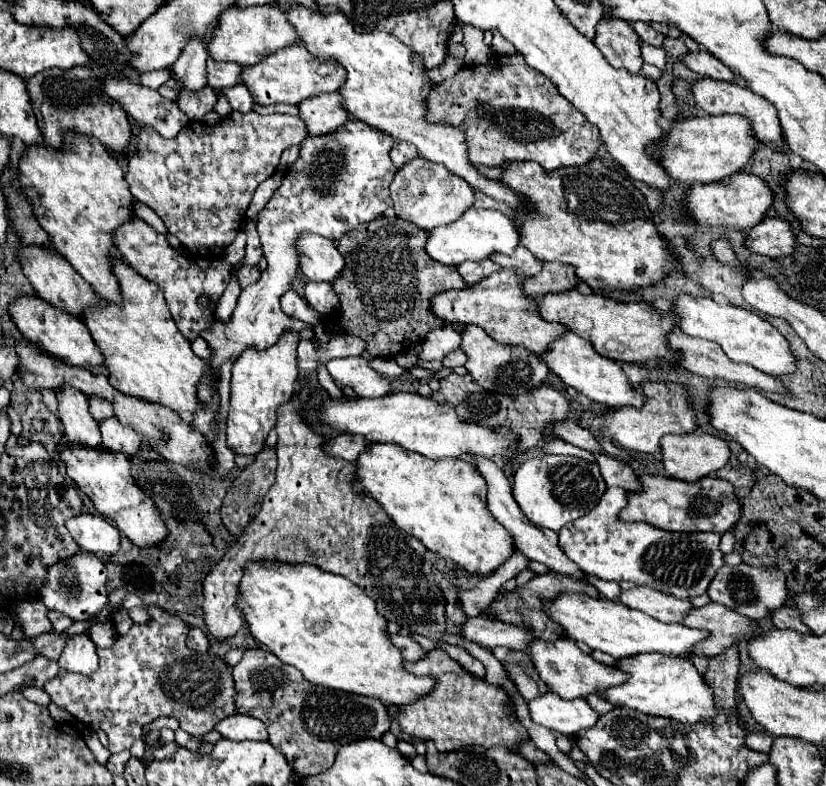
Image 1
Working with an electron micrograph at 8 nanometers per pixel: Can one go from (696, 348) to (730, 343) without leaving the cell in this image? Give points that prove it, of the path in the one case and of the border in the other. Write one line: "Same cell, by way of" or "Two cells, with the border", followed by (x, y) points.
Two cells, with the border (677, 327), (678, 330), (681, 330), (689, 337), (718, 343), (731, 361), (746, 363), (756, 370), (763, 371), (764, 374), (774, 376)

